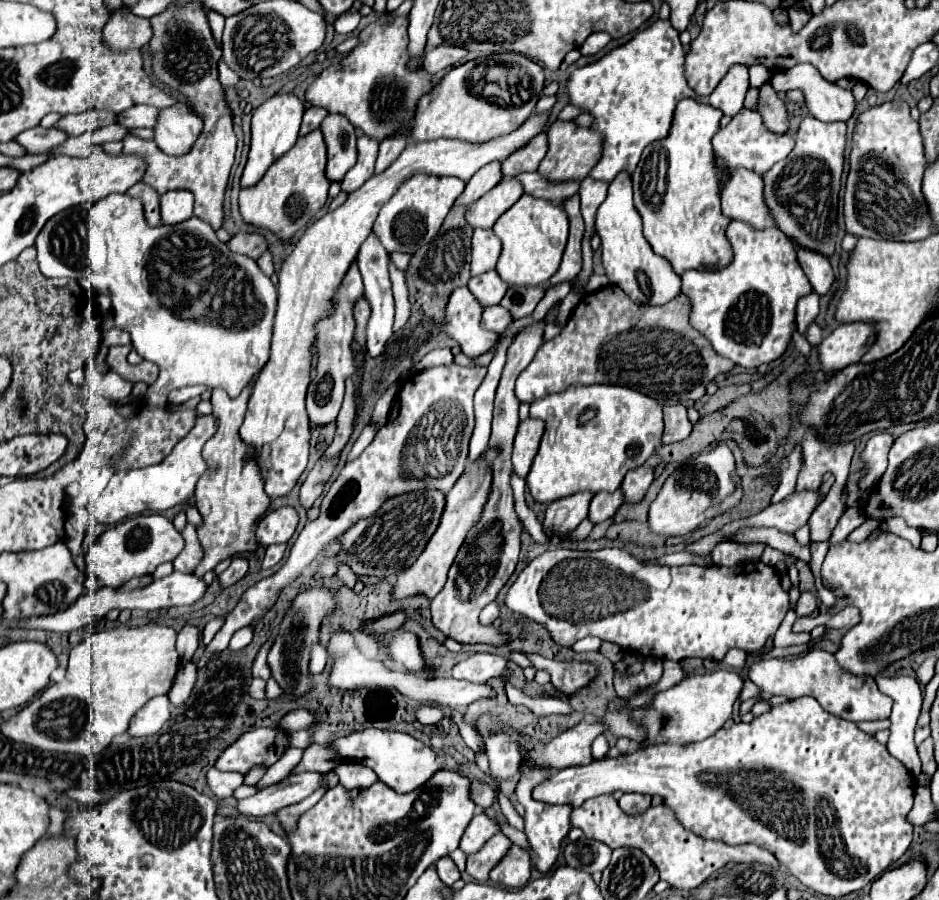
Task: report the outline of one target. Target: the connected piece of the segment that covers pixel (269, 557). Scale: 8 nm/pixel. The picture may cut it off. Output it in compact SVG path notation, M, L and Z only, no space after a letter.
M270 545L270 547L266 547L266 557L262 561L262 569L270 569L272 565L276 565L282 559L284 549L286 549L286 545Z

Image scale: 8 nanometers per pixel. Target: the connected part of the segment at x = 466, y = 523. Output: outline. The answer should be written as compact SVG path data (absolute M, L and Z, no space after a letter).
M488 447L484 455L480 455L476 461L468 463L464 475L456 481L456 485L446 493L446 505L444 513L440 517L440 523L430 537L426 549L420 553L416 563L408 567L404 573L398 573L394 583L394 599L402 599L414 593L424 593L428 599L432 599L446 583L446 575L450 565L456 559L458 549L462 547L468 531L480 521L480 515L484 511L484 505L488 501L490 489L492 489L492 461L500 455L498 447Z

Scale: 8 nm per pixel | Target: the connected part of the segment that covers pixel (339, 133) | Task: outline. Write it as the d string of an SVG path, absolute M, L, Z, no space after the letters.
M328 113L320 125L328 147L326 175L330 181L340 181L356 163L356 131L354 125L338 113Z

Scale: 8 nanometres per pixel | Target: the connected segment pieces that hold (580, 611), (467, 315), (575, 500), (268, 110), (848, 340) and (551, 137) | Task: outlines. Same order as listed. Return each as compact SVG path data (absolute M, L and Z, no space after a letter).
M554 549L554 551L546 551L540 557L536 557L534 561L530 561L522 573L518 575L518 579L510 585L504 605L514 611L520 613L536 623L546 625L546 629L550 631L552 639L558 645L570 647L574 641L588 637L588 635L596 635L600 639L608 639L612 643L618 643L624 651L634 651L640 653L644 657L656 657L656 659L672 659L672 661L680 661L684 657L710 657L720 661L730 649L742 649L746 653L756 653L766 645L768 635L774 635L778 625L782 623L790 601L788 601L788 593L782 589L780 585L780 577L774 571L774 567L766 565L766 563L758 563L754 569L750 567L720 567L720 565L708 565L708 567L700 567L700 565L682 565L682 567L660 567L660 565L652 565L652 563L642 563L638 559L634 559L632 555L628 555L622 549L600 549L600 551L570 551L570 549Z
M456 287L446 303L444 327L446 335L460 343L462 353L468 357L478 357L486 353L498 339L496 333L484 331L480 327L482 307L476 303L468 287Z
M570 495L558 501L552 501L546 509L542 529L550 535L562 535L578 527L582 519L586 519L588 503L594 495Z
M274 95L268 101L264 101L254 113L252 113L252 143L250 143L250 153L248 153L248 163L244 167L242 179L240 179L240 187L254 187L264 173L268 171L268 167L280 159L288 149L292 149L292 145L298 139L298 129L300 129L300 121L302 121L302 113L304 113L304 103L290 95Z
M868 323L838 325L818 347L818 363L824 373L844 369L850 363L862 359L872 345L874 331Z
M554 121L550 125L550 129L546 131L546 135L548 135L548 153L538 167L538 171L544 179L548 179L552 183L580 181L596 165L596 159L600 157L600 135L596 135L588 127L578 127L572 121L568 121L568 123Z

